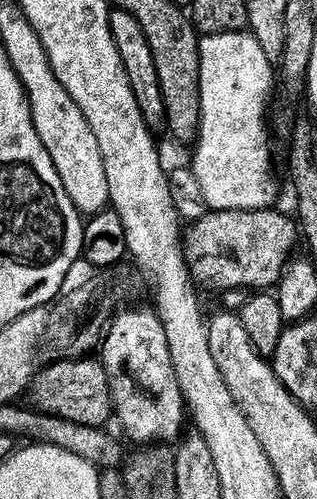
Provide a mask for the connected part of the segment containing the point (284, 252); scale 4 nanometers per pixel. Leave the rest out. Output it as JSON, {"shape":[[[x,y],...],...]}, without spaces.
{"shape":[[[276,207],[266,209],[208,209],[201,217],[195,218],[192,225],[183,230],[182,248],[184,264],[197,286],[205,285],[218,291],[246,288],[249,291],[268,291],[279,282],[284,266],[293,256],[292,248],[298,241],[298,225],[290,216],[279,213]]]}

